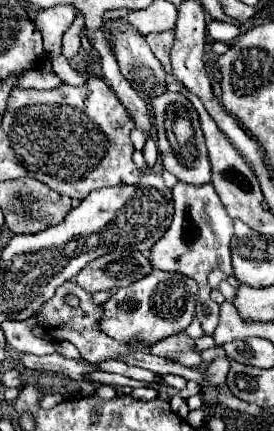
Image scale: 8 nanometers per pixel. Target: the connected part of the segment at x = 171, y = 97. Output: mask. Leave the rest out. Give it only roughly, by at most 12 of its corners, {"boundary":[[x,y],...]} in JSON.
{"boundary":[[151,102],[165,170],[207,184],[211,166],[193,104]]}

